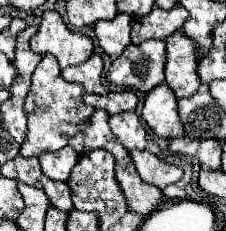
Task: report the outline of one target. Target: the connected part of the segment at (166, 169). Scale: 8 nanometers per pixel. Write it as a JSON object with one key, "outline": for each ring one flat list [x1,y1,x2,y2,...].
{"outline":[[132,150,130,152,134,166,144,182,150,182,158,188,166,188,168,184,176,184,182,178,182,168,174,164,166,164,158,156,154,156,148,150]]}

